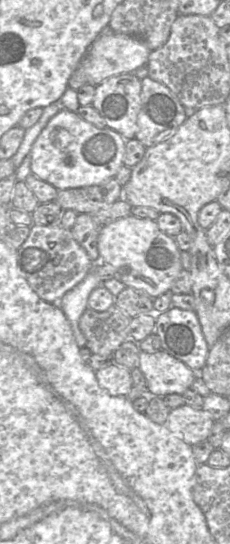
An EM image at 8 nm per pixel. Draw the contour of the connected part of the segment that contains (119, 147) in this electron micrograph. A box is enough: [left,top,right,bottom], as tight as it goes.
[29,108,126,190]

